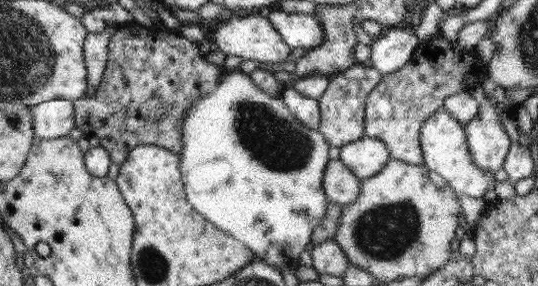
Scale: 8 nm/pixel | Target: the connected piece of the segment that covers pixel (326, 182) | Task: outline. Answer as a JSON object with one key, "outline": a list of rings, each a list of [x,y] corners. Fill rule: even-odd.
{"outline":[[[330,160],[322,179],[324,193],[330,202],[344,206],[354,203],[360,195],[360,178],[342,160]]]}

